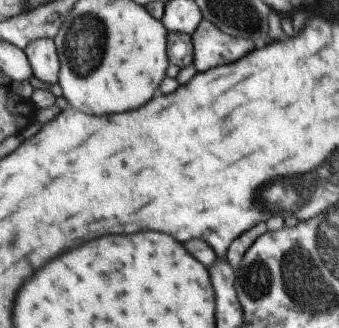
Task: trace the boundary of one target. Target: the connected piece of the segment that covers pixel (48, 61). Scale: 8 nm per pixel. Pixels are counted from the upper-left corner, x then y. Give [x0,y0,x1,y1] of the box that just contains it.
[25,38,63,85]

